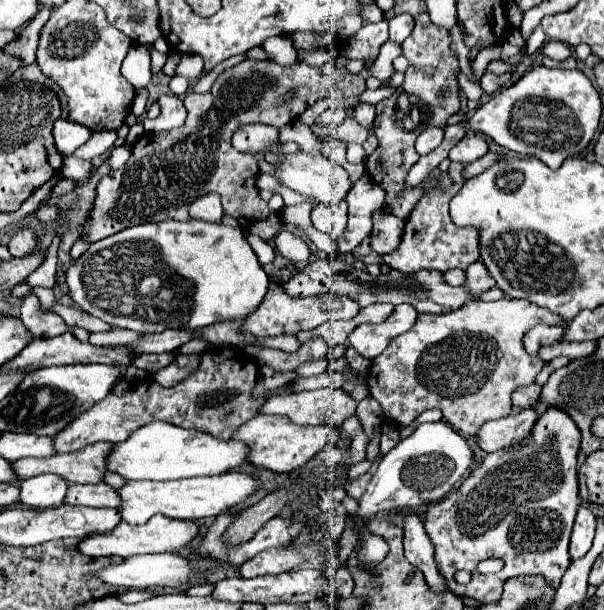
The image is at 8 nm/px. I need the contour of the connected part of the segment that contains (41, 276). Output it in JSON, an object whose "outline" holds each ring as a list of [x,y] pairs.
{"outline":[[[55,234],[52,243],[47,251],[45,257],[45,263],[33,271],[29,277],[27,277],[27,283],[29,285],[41,285],[41,287],[53,287],[56,284],[56,272],[57,272],[57,251],[61,241],[61,237]]]}

